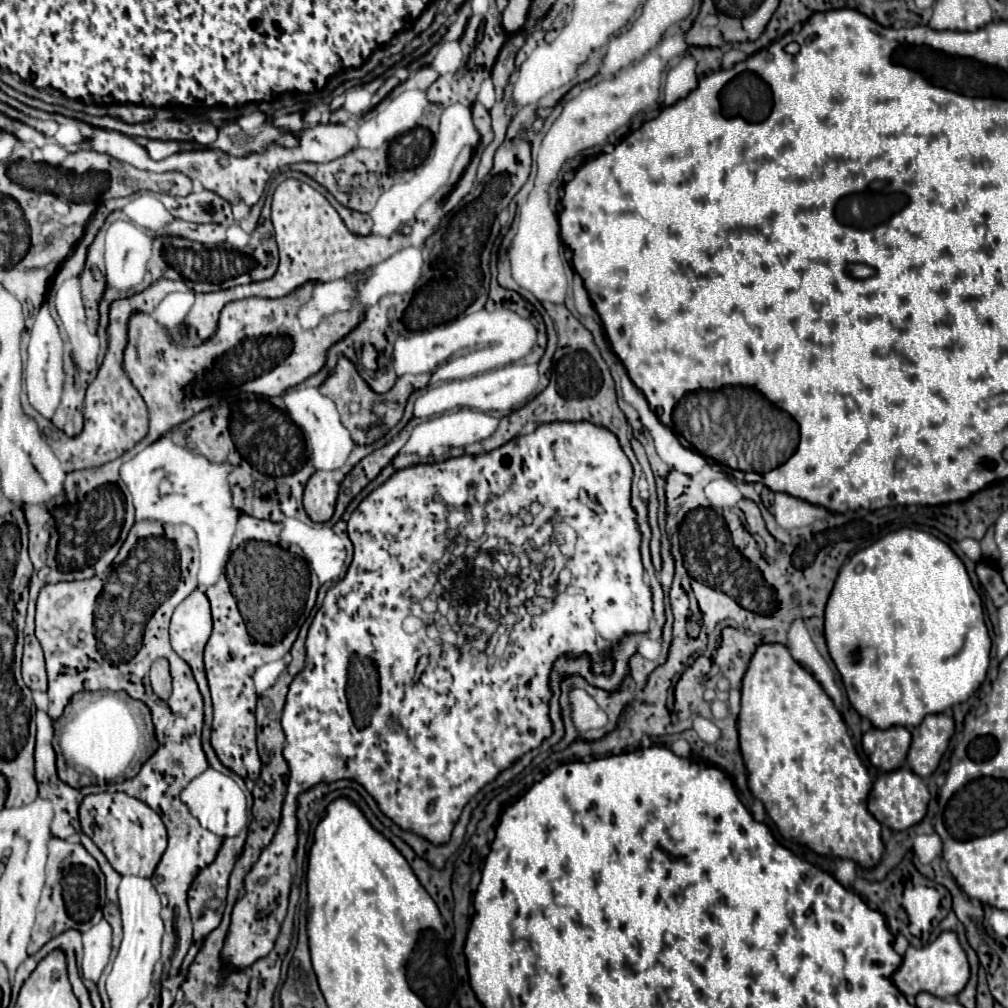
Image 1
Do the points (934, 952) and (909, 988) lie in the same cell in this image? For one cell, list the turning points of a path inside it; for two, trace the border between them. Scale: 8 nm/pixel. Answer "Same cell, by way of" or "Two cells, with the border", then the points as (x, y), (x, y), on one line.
Same cell, by way of (920, 971)

